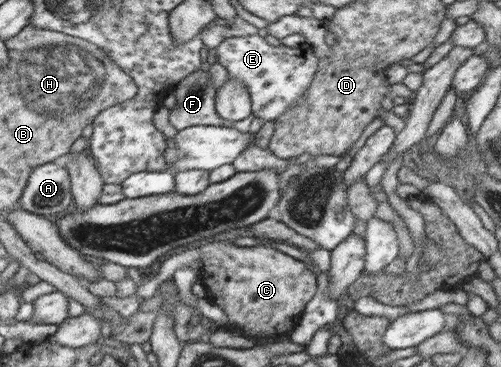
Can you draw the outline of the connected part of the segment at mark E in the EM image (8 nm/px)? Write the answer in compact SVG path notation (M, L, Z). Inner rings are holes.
M259 34L229 37L217 47L217 62L229 72L228 81L241 81L248 86L252 114L265 122L276 122L279 116L304 105L304 98L314 81L319 59L306 42L297 48L284 45L273 47Z

